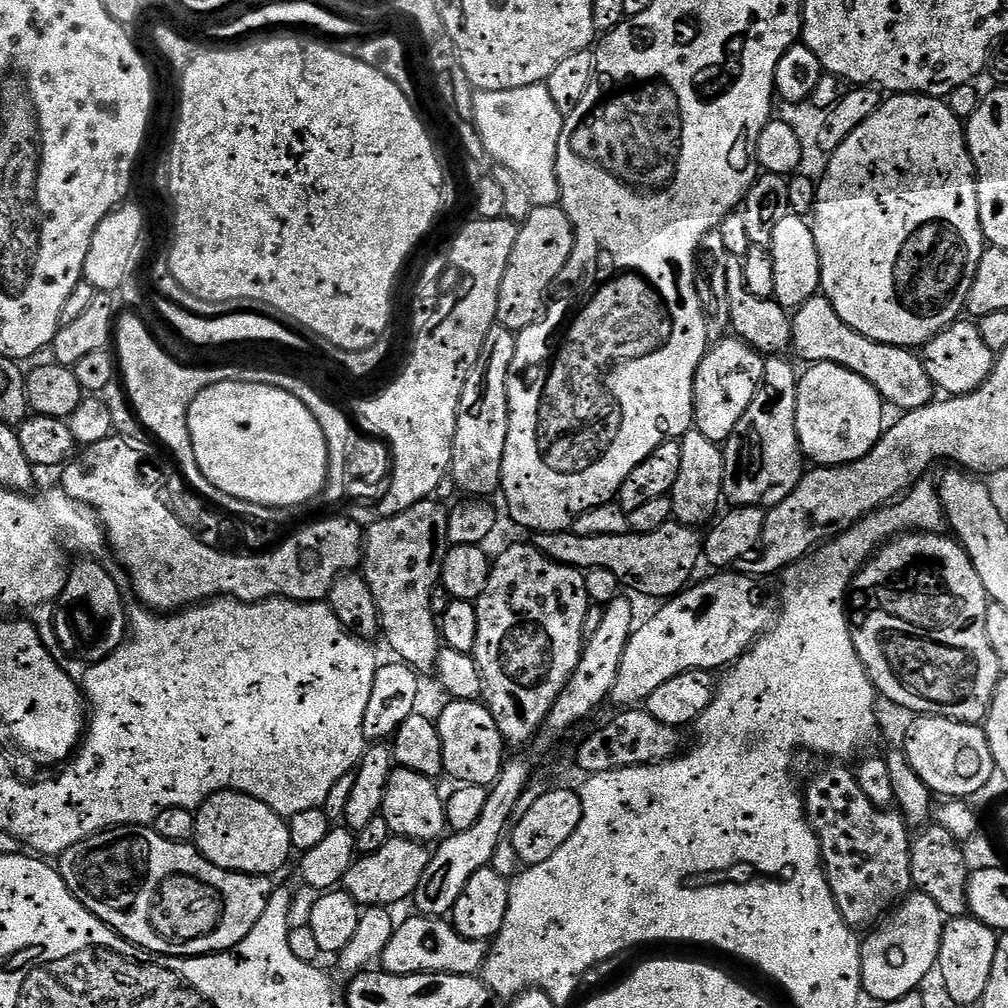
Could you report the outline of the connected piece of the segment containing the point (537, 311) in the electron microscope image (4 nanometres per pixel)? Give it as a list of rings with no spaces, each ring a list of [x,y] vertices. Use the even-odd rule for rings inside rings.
[[[551,204],[541,208],[533,207],[532,212],[519,225],[518,242],[514,242],[514,251],[510,253],[510,262],[506,262],[506,274],[502,274],[502,282],[498,290],[498,310],[496,311],[496,324],[502,328],[509,328],[511,332],[518,333],[526,326],[539,320],[546,308],[544,295],[553,291],[558,274],[566,266],[570,254],[576,245],[576,231],[565,214],[563,208]]]

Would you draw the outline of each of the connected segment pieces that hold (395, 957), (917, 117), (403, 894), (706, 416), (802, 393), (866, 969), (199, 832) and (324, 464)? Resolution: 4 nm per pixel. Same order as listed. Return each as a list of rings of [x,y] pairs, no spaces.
[[[412,914],[409,920],[404,920],[392,929],[392,937],[386,946],[386,950],[380,955],[379,963],[383,971],[395,976],[409,976],[419,972],[441,972],[451,976],[476,976],[481,971],[490,951],[489,945],[482,940],[471,940],[462,938],[458,930],[447,919],[439,916],[426,916],[423,914]]]
[[[892,94],[887,97],[838,150],[827,157],[828,169],[824,177],[819,177],[816,186],[816,206],[811,217],[814,242],[818,246],[820,259],[820,287],[822,294],[834,306],[838,318],[846,322],[858,334],[870,338],[879,344],[889,344],[899,348],[923,349],[951,324],[961,319],[965,311],[968,295],[974,286],[982,254],[986,250],[984,231],[978,214],[978,190],[976,189],[976,166],[968,152],[968,138],[965,125],[948,108],[943,99],[919,94]]]
[[[392,836],[377,853],[361,855],[344,875],[343,891],[348,892],[361,906],[393,906],[415,897],[418,882],[426,874],[430,852],[421,841]]]
[[[725,338],[704,353],[694,378],[692,415],[695,431],[706,434],[710,442],[723,445],[736,432],[746,406],[754,402],[756,389],[764,373],[765,357],[739,338]]]
[[[813,364],[803,369],[798,386],[798,406],[796,407],[796,429],[800,439],[800,449],[813,465],[835,468],[837,464],[852,464],[861,460],[875,446],[886,431],[884,424],[884,400],[858,374],[837,364]]]
[[[909,893],[861,943],[860,957],[865,995],[887,1004],[917,991],[930,970],[935,969],[945,923],[944,913],[929,895]]]
[[[215,792],[215,794],[212,795],[207,802],[205,802],[205,804],[200,805],[198,811],[196,812],[196,834],[194,837],[194,843],[207,860],[214,862],[214,866],[224,868],[227,872],[241,872],[247,876],[271,877],[273,875],[272,872],[278,871],[279,868],[287,862],[288,855],[293,855],[294,852],[292,843],[290,842],[290,830],[288,829],[287,819],[277,814],[274,810],[270,810],[270,806],[266,806],[258,798],[250,798],[241,792]]]
[[[240,381],[211,384],[194,398],[188,411],[188,425],[194,458],[202,474],[227,498],[238,498],[244,504],[254,502],[266,510],[291,510],[319,497],[328,483],[328,439],[295,391]]]

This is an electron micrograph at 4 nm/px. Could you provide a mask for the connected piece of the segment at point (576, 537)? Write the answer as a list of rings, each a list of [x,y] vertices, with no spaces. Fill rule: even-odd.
[[[673,522],[662,530],[627,536],[583,536],[574,531],[541,532],[534,543],[552,560],[571,568],[610,570],[625,589],[633,588],[644,596],[671,598],[689,587],[692,571],[702,564],[702,536],[695,527]]]

